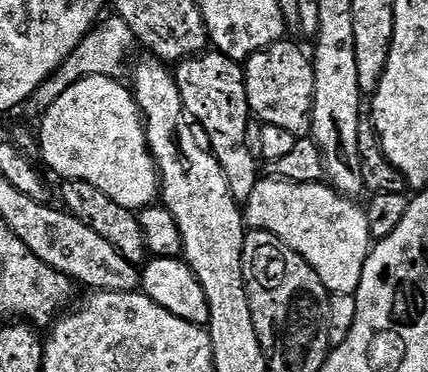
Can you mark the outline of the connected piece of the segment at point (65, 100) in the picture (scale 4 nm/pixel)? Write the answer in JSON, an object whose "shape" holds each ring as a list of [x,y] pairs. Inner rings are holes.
{"shape":[[[86,77],[73,83],[69,91],[52,100],[51,106],[43,114],[43,126],[40,127],[39,133],[37,132],[37,149],[38,152],[43,152],[44,163],[59,176],[59,179],[89,183],[97,187],[97,191],[109,195],[113,203],[138,211],[156,204],[157,193],[156,190],[155,193],[151,190],[153,173],[145,160],[147,130],[143,124],[143,114],[139,112],[134,92],[128,86],[126,89],[123,83],[114,77]]]}

